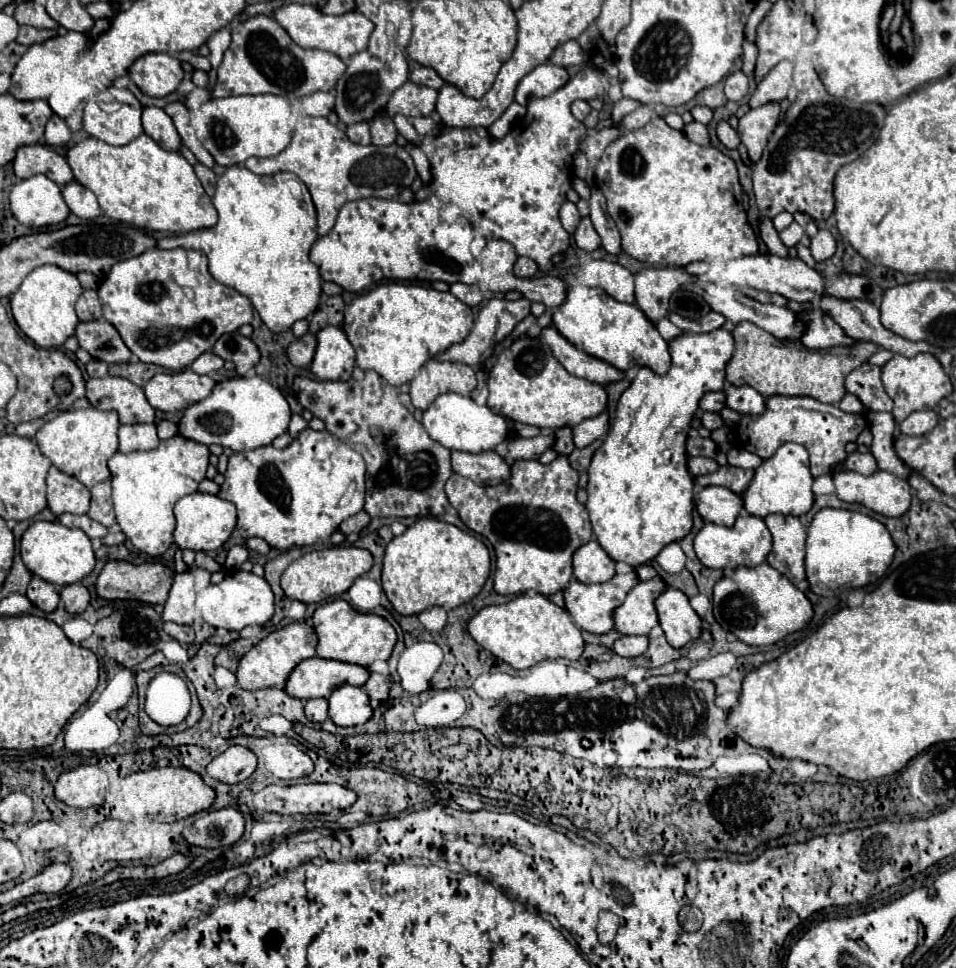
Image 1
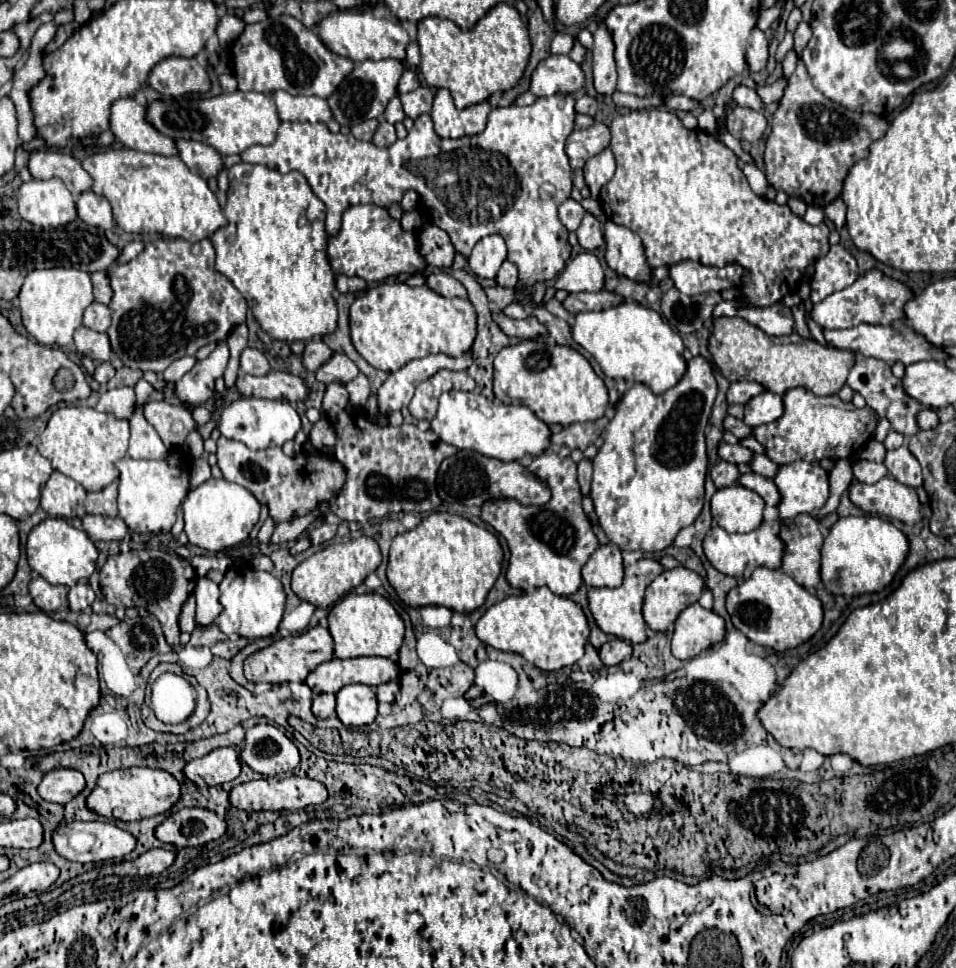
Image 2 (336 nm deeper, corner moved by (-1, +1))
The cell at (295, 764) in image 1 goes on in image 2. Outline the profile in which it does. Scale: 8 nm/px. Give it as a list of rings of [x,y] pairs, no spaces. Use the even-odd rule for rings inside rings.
[[[260,723],[246,729],[240,761],[270,777],[292,771],[300,763],[300,755],[296,745],[278,727]]]

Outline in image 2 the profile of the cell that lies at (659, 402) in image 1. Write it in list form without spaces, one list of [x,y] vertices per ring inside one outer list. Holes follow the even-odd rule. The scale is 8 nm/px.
[[[704,357],[688,361],[686,375],[666,393],[654,395],[646,385],[634,383],[620,399],[620,407],[614,419],[604,431],[604,445],[594,457],[592,477],[592,501],[600,527],[608,535],[610,543],[622,551],[644,551],[654,553],[672,545],[680,529],[694,523],[704,503],[704,479],[706,479],[706,421],[716,399],[716,379],[710,363]]]

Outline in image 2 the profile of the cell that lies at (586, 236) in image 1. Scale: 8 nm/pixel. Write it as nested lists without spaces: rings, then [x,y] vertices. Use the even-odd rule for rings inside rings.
[[[590,213],[584,215],[580,227],[576,229],[576,235],[578,235],[578,243],[586,251],[594,251],[594,249],[598,249],[598,247],[604,245],[602,223],[594,215],[590,215]]]

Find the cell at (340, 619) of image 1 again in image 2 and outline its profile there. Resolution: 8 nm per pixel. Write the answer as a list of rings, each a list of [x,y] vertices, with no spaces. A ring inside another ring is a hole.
[[[348,593],[342,597],[328,613],[330,633],[336,645],[338,659],[352,659],[362,655],[378,655],[378,657],[394,657],[404,639],[404,621],[396,613],[396,609],[378,593]]]

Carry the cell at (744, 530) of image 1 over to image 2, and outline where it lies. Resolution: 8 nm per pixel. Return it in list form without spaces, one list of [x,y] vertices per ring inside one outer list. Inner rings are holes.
[[[762,521],[762,525],[750,533],[726,533],[722,527],[714,525],[704,537],[704,553],[708,561],[724,575],[748,579],[756,567],[778,569],[784,557],[784,541],[780,539],[780,521]]]

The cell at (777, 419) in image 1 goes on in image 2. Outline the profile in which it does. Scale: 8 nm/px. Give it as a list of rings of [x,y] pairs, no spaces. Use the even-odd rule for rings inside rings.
[[[804,387],[790,389],[784,395],[784,415],[776,419],[778,435],[768,433],[768,425],[760,425],[754,429],[756,439],[766,447],[766,455],[778,463],[788,465],[796,459],[804,461],[820,461],[820,459],[846,459],[856,453],[856,449],[866,441],[866,433],[870,439],[872,427],[872,409],[856,409],[852,403],[844,403],[838,395],[818,397]],[[864,435],[864,437],[862,437]],[[778,439],[778,445],[774,443]]]

